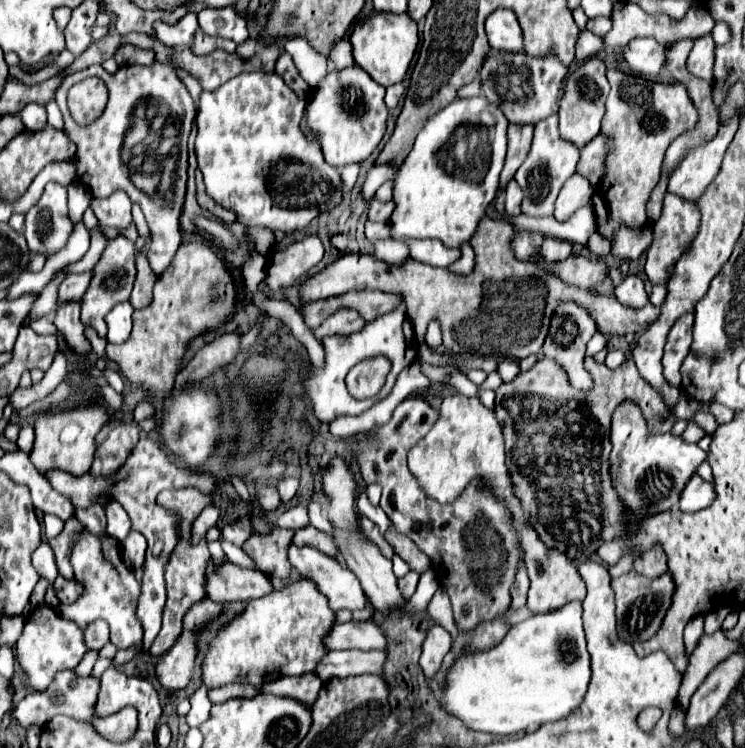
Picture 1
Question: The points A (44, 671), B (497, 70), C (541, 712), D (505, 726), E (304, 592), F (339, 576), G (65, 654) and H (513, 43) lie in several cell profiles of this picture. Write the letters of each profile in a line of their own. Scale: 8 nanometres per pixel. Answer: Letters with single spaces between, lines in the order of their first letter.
A G
B
C D
E
F
H

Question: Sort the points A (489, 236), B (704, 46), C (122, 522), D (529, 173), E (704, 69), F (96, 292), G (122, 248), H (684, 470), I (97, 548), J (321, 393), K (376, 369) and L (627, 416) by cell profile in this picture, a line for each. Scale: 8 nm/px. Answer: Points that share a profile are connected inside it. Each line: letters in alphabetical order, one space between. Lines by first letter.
A
B E
C
D
F G
H L
I
J
K

